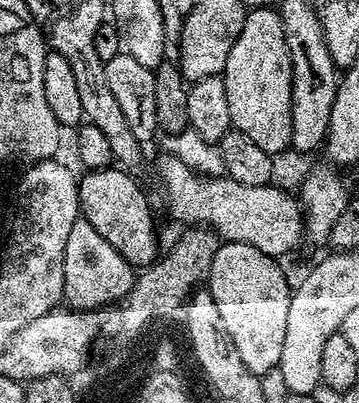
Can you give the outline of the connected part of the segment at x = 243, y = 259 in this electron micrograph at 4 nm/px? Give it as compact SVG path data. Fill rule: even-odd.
M229 240L221 243L220 249L214 254L206 281L206 290L212 296L214 306L218 306L218 314L222 317L226 334L230 334L230 342L234 342L246 370L259 377L280 367L282 346L286 339L286 318L290 314L290 298L294 288L291 283L288 285L288 276L280 269L280 264L277 257L262 254L262 250L254 246Z

